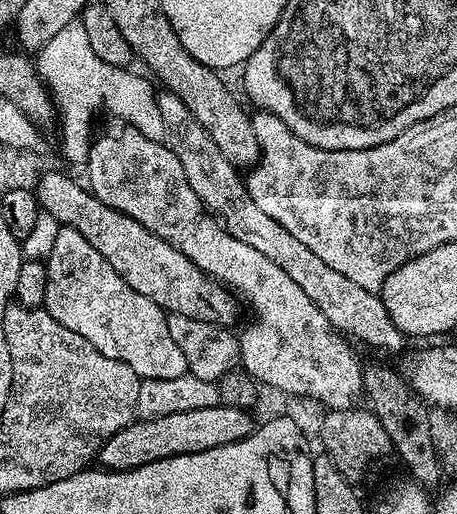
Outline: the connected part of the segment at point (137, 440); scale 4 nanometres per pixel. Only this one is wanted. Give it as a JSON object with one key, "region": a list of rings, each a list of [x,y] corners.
{"region":[[[219,404],[212,408],[196,408],[192,412],[172,412],[172,416],[135,420],[112,435],[99,448],[96,458],[105,469],[131,470],[172,456],[208,452],[208,448],[239,442],[254,433],[254,416],[251,411]]]}

